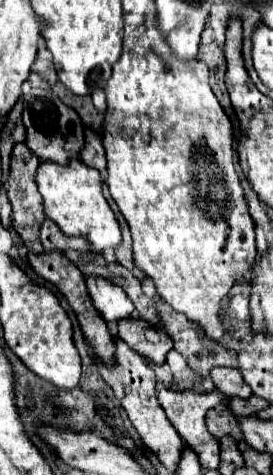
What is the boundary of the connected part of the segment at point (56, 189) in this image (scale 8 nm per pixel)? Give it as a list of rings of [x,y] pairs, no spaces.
[[[78,157],[70,159],[68,165],[54,165],[52,161],[42,161],[36,171],[36,185],[44,199],[44,215],[52,219],[66,235],[88,239],[94,251],[104,251],[108,247],[120,245],[120,225],[102,195],[100,171],[84,165]]]

